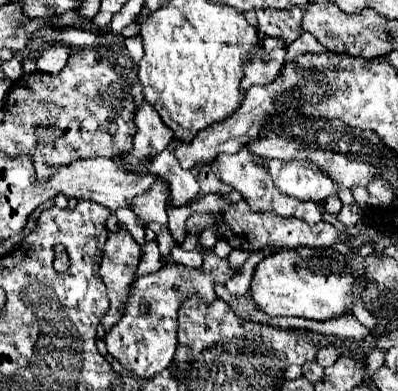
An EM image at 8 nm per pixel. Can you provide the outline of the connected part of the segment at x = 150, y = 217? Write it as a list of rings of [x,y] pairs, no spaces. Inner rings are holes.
[[[158,181],[152,185],[152,189],[140,197],[134,199],[134,213],[144,221],[156,221],[160,225],[168,225],[168,217],[166,217],[166,201],[164,201],[164,183]]]

